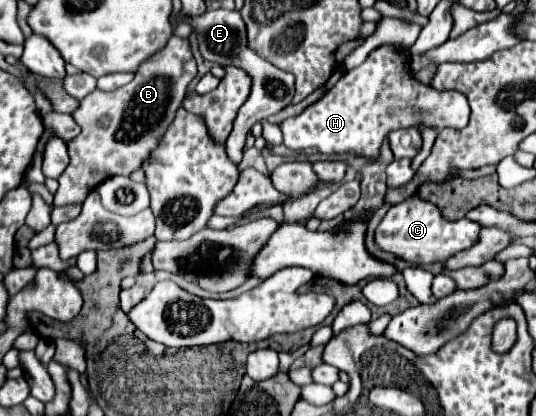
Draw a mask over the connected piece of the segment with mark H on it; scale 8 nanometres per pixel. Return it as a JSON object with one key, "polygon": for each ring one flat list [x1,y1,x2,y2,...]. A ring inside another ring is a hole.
{"polygon":[[379,46,367,60,345,72,339,82,303,114,279,124,283,142,291,150,315,150,321,154,357,152,375,158,387,134,407,126,445,126,463,128,469,118,467,98,459,92,437,92,431,86,407,74,407,56,395,52,395,46]]}

